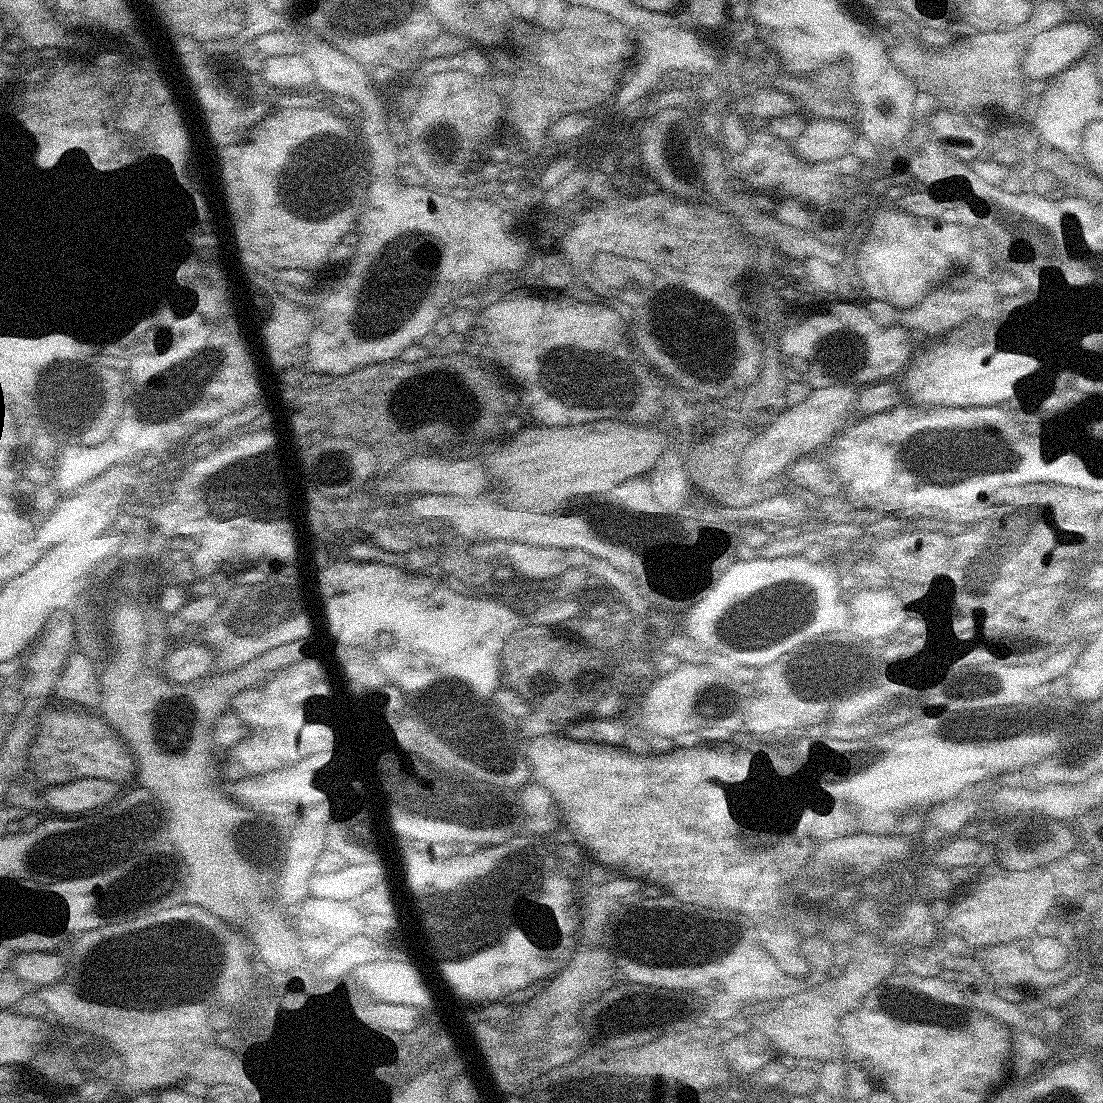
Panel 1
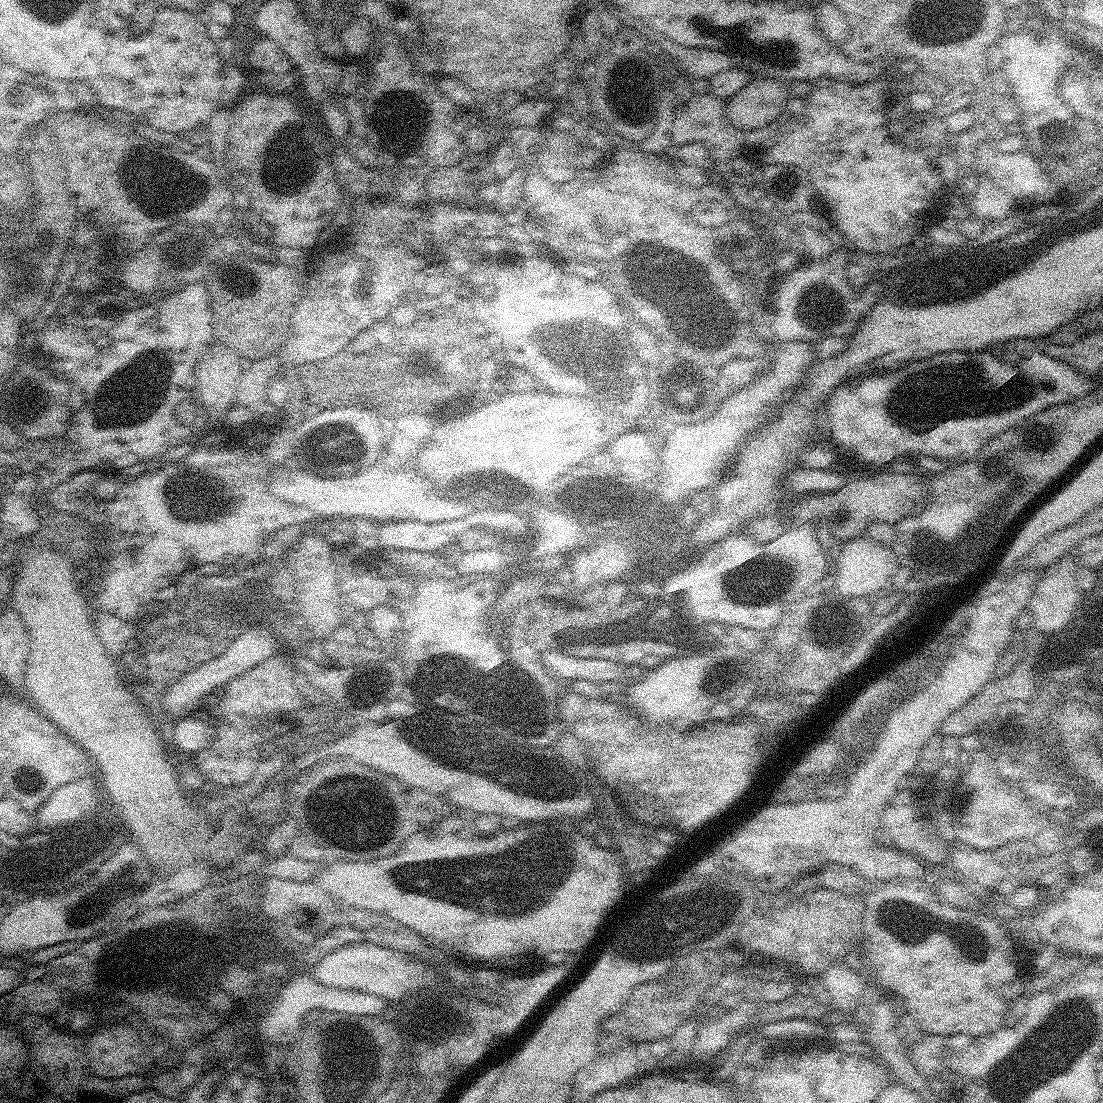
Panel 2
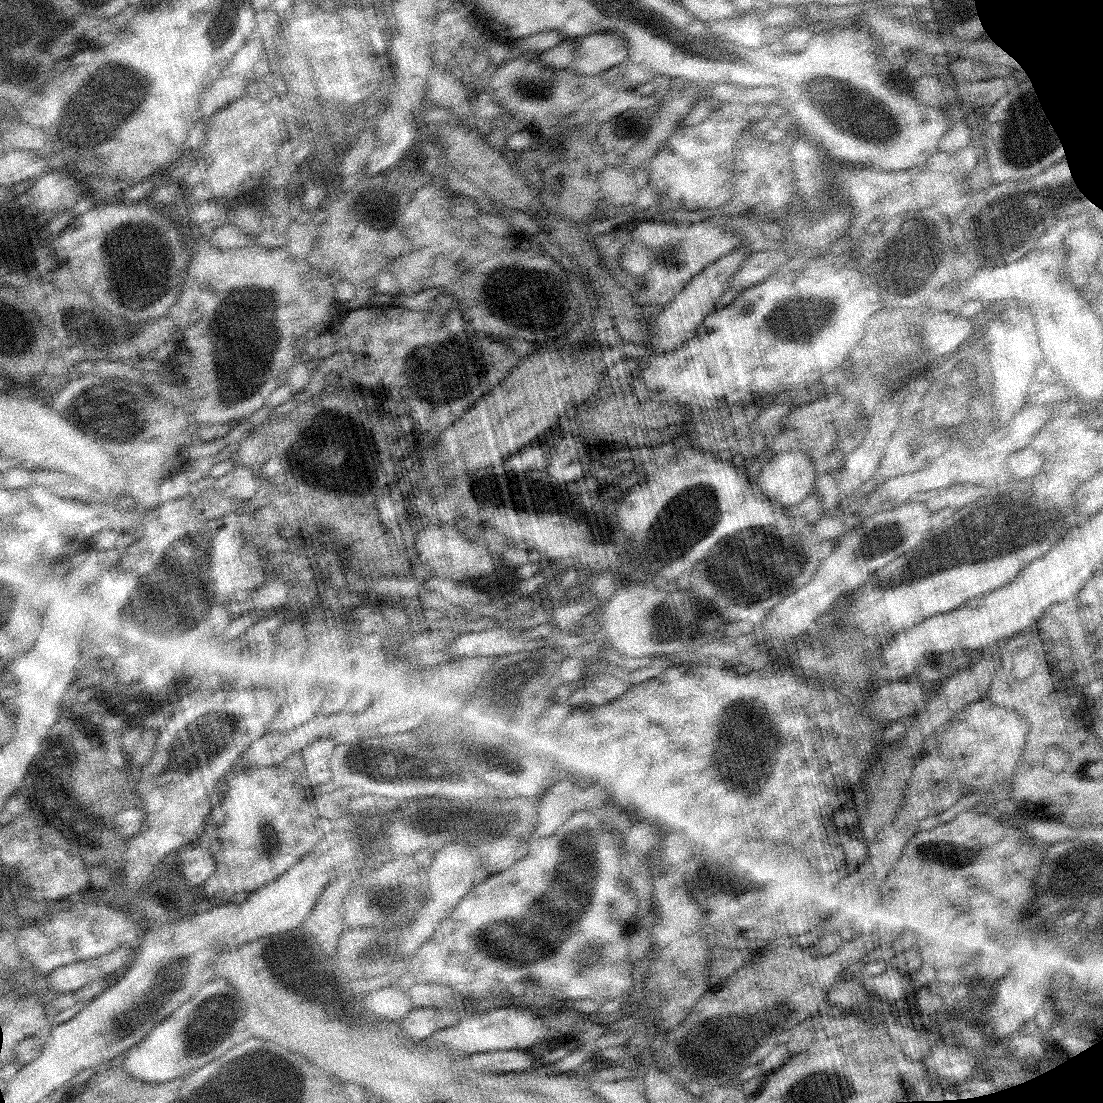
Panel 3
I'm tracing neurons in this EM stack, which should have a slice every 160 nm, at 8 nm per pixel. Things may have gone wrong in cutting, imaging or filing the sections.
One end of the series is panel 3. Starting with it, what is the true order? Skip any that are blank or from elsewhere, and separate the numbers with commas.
3, 1, 2

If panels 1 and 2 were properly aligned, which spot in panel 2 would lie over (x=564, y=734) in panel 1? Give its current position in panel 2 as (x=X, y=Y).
(x=594, y=695)

